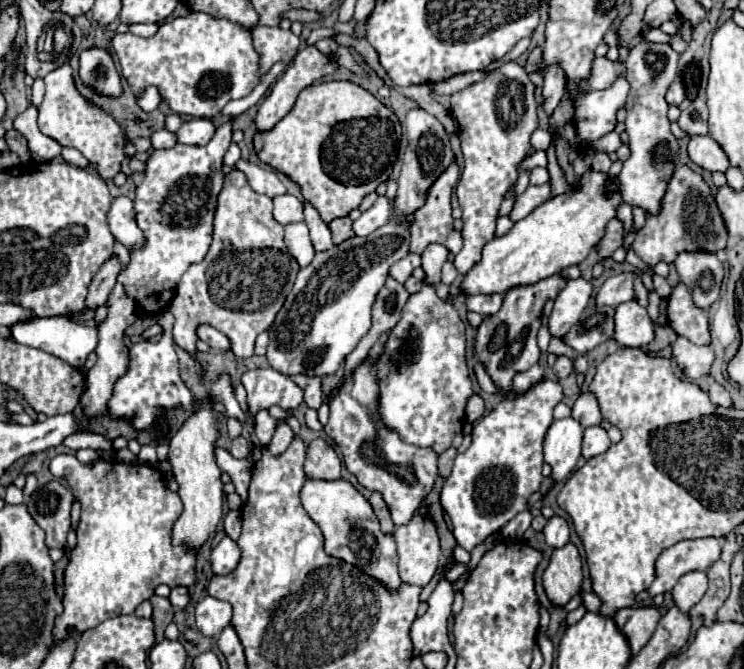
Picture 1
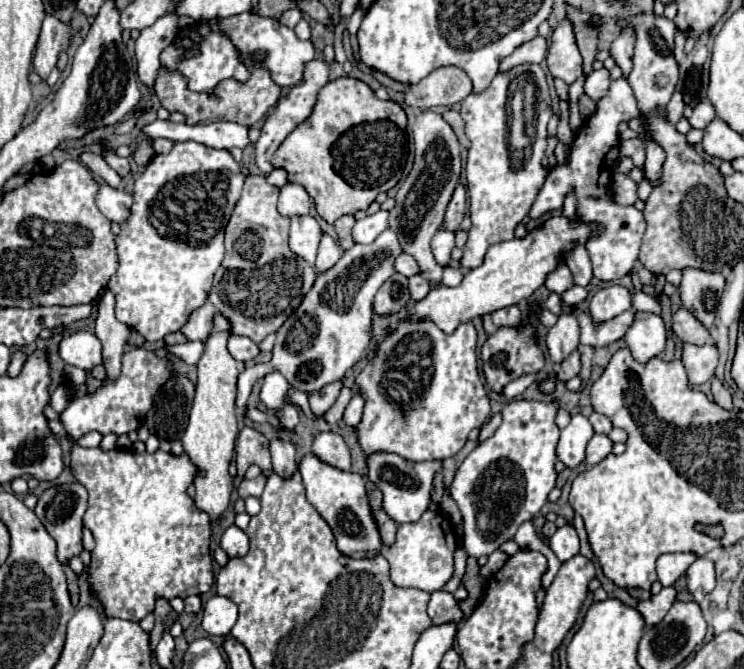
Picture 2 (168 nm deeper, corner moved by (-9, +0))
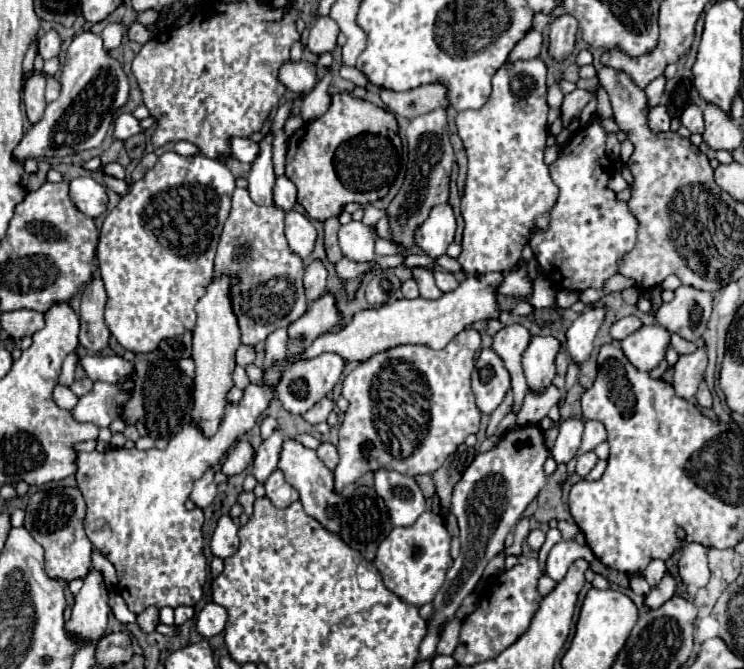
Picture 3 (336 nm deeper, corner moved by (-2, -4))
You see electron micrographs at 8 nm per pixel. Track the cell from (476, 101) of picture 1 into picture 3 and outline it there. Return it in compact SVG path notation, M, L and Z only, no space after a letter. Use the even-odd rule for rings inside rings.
M533 58L529 62L529 78L533 78L533 86L527 96L517 96L511 90L511 62L505 62L493 76L493 92L487 104L479 110L463 110L457 114L457 130L463 140L463 146L469 156L469 172L465 184L465 196L461 198L461 212L465 218L463 232L463 252L457 258L465 272L503 272L515 266L521 258L523 246L529 244L537 230L547 230L549 212L557 202L559 188L549 176L549 168L543 162L545 140L547 140L547 66L541 58Z

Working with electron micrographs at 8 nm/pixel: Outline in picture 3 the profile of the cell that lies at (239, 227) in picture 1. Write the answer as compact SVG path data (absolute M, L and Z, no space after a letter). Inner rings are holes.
M237 188L231 198L231 214L221 232L215 272L217 274L237 274L239 284L231 290L233 310L239 318L241 342L255 346L265 340L277 328L287 328L289 320L295 322L307 310L303 294L303 260L289 250L287 238L283 234L281 208L257 206L245 188Z

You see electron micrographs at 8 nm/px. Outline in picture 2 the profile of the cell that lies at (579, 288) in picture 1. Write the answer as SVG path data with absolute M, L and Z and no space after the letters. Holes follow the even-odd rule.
M574 312L560 314L558 322L548 330L546 346L552 362L562 362L580 344L580 326Z

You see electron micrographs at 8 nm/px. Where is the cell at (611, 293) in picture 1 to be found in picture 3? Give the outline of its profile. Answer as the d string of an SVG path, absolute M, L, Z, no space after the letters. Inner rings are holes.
M587 308L567 330L565 334L565 348L569 360L573 360L577 366L581 366L591 350L593 350L593 338L601 326L605 308Z

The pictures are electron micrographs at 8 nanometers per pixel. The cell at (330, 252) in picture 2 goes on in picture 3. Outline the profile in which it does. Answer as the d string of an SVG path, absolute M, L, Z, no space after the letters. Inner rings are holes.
M315 260L313 264L309 264L305 268L303 286L305 286L307 304L315 302L325 292L325 280L327 280L327 270L325 270L325 266L319 260Z

